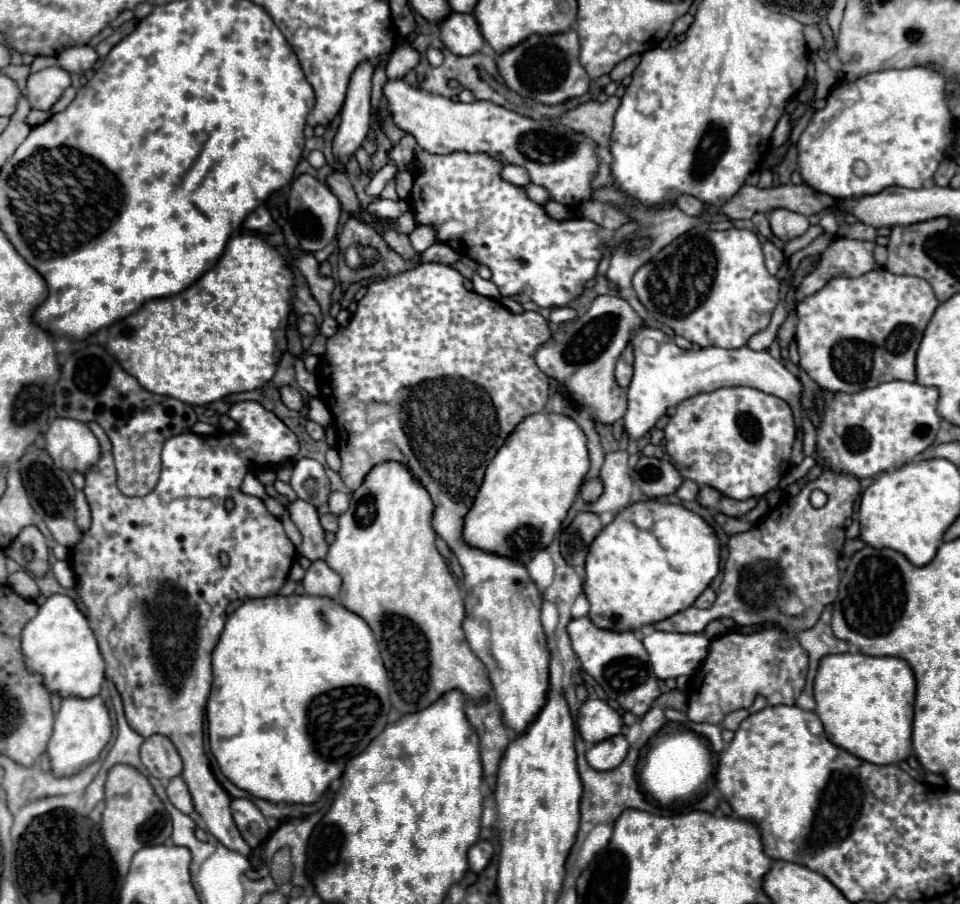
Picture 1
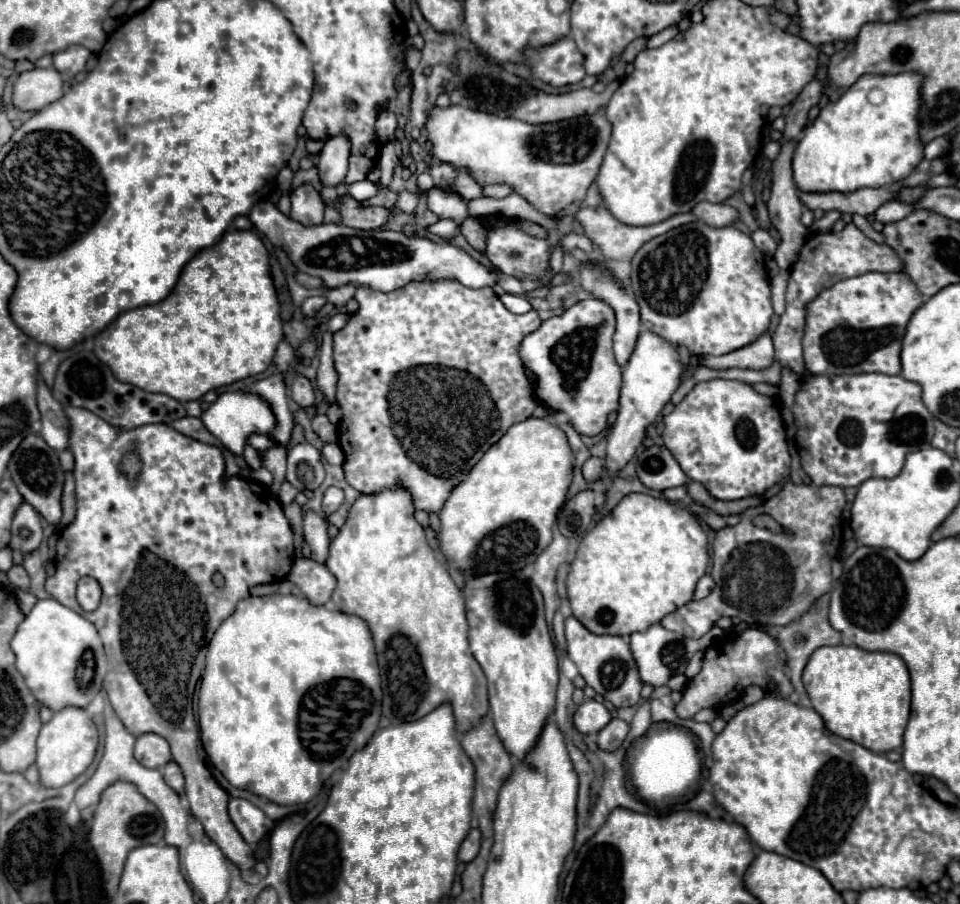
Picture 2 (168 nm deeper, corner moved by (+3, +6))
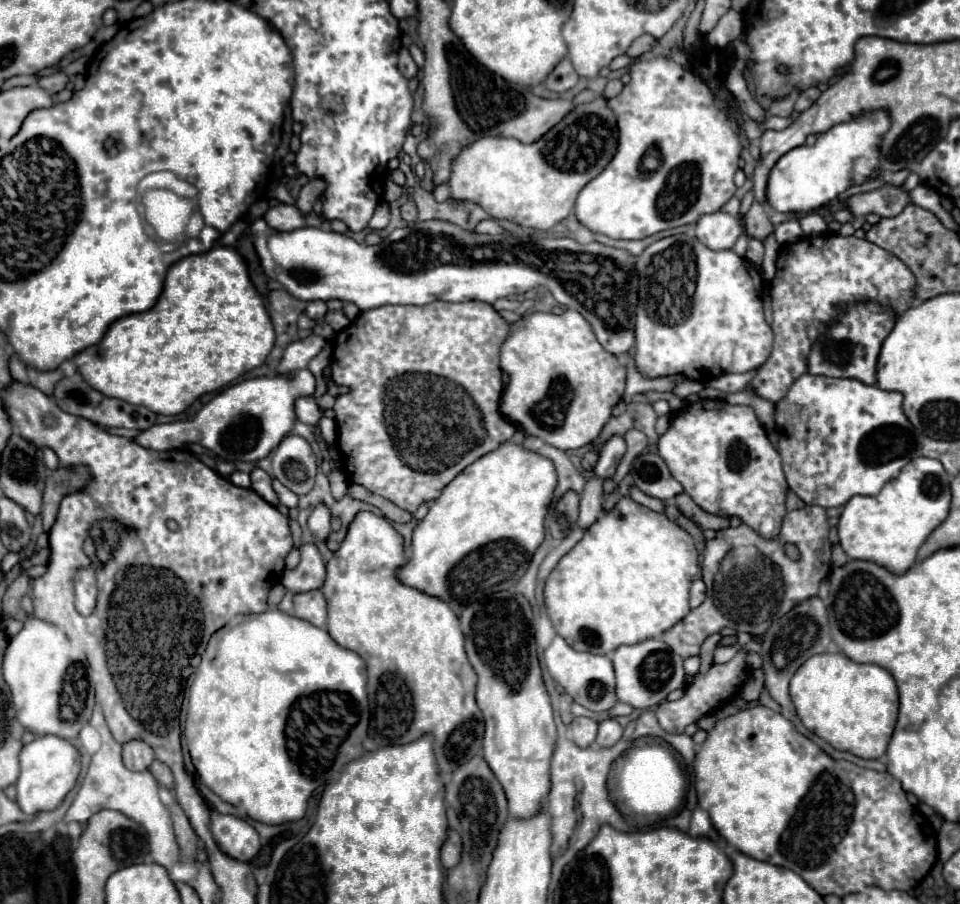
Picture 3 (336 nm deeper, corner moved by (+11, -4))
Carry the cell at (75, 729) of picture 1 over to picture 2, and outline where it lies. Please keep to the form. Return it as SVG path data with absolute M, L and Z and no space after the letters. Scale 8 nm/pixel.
M66 707L42 725L40 735L36 739L36 767L40 775L40 785L58 789L72 783L78 775L82 775L92 763L98 747L98 731L86 709Z

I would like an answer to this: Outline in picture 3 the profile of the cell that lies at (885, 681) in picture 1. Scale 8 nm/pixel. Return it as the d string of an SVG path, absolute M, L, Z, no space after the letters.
M842 653L814 655L794 673L790 697L804 727L834 749L862 759L878 759L886 753L900 703L894 677L880 665L854 663Z

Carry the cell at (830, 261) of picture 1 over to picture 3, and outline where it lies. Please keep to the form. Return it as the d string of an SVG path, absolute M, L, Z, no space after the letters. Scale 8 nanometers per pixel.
M826 233L802 237L780 251L776 267L770 291L774 345L768 361L748 383L752 391L774 403L780 401L790 385L808 371L806 357L812 341L826 329L828 321L844 303L872 299L890 307L896 315L902 315L902 311L914 305L914 275L910 269L906 269L892 253L886 253L866 239L856 239L854 235L844 237Z

